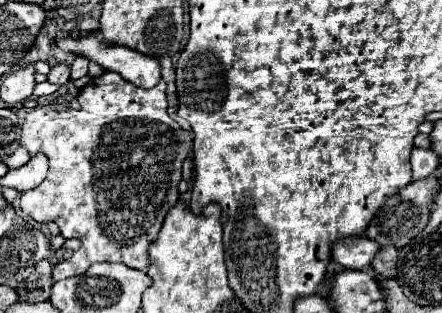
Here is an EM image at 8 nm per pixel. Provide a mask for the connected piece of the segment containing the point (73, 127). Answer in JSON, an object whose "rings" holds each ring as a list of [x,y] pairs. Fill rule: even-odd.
{"rings":[[[106,71],[80,89],[78,101],[80,109],[54,109],[52,105],[42,105],[28,111],[20,145],[29,154],[44,153],[50,161],[50,169],[42,185],[22,193],[20,207],[38,223],[54,221],[64,239],[80,239],[82,243],[80,249],[74,251],[74,257],[54,267],[54,281],[84,275],[92,263],[102,261],[124,263],[132,269],[146,271],[150,265],[148,247],[160,233],[168,209],[178,201],[182,163],[192,149],[190,133],[168,115],[164,79],[152,89],[144,89],[122,79],[118,73]]]}

